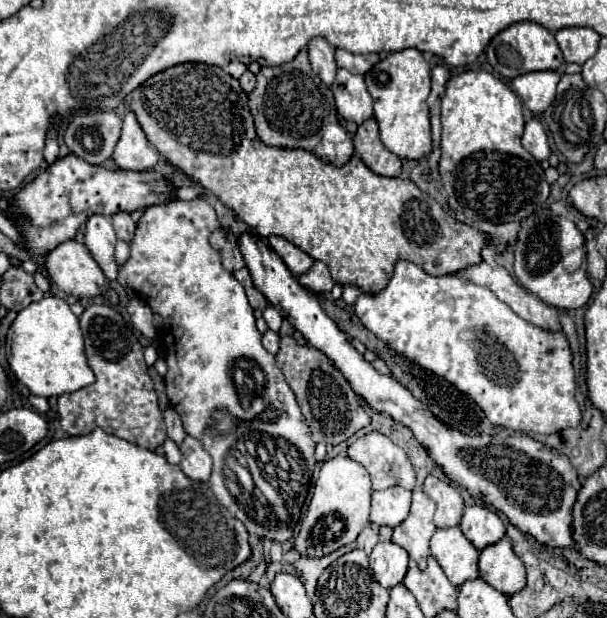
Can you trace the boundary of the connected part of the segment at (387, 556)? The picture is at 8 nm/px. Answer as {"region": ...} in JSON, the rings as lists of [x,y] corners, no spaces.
{"region":[[[392,541],[378,543],[370,555],[370,569],[374,571],[372,577],[386,589],[392,589],[394,585],[402,583],[408,573],[408,563],[408,553]]]}

